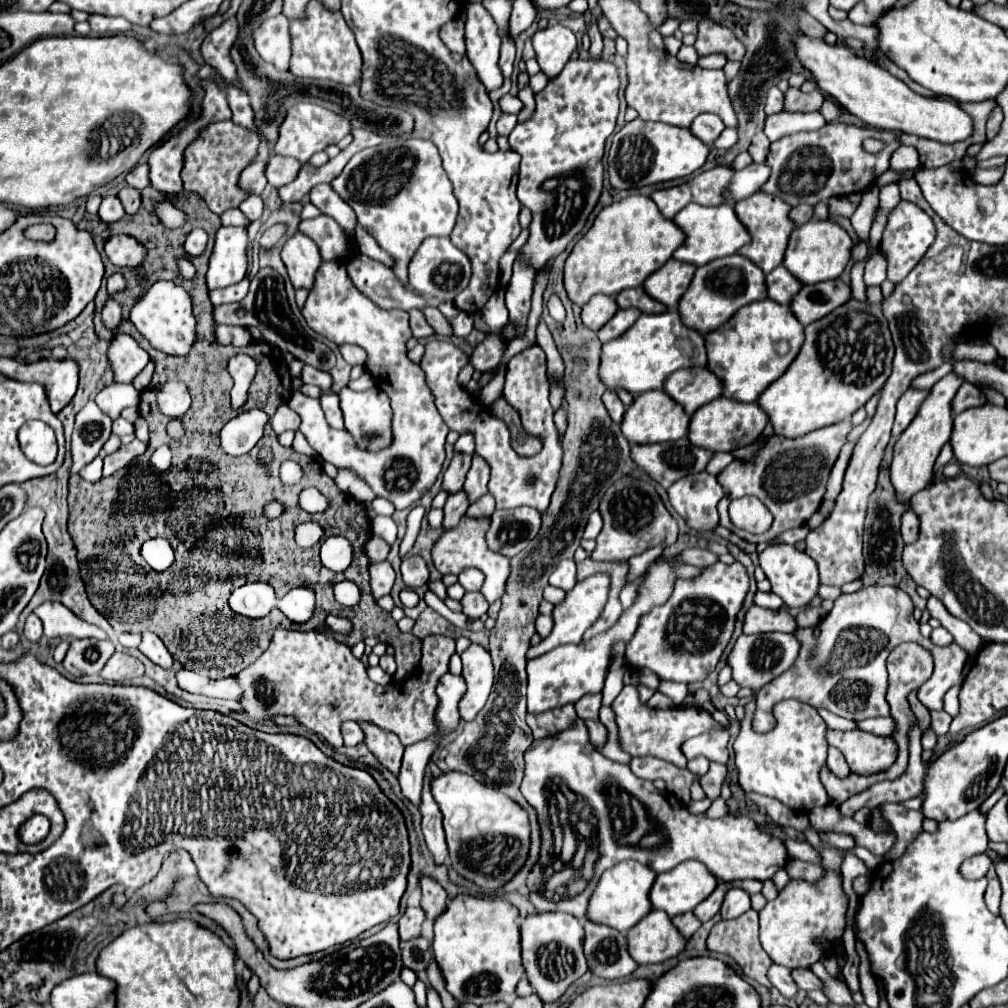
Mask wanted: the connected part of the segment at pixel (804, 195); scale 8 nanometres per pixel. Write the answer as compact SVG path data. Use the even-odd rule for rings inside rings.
M830 122L812 132L798 132L772 142L766 164L772 168L772 174L762 188L790 206L798 204L818 204L832 196L850 196L856 192L866 192L874 180L890 168L890 156L900 146L900 138L894 132L876 130L876 128L858 128L854 124ZM864 138L880 138L886 142L886 148L878 154L868 154L862 150Z

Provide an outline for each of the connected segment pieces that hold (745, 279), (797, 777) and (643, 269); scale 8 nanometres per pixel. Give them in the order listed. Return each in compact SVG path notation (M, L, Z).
M734 254L708 262L706 266L700 266L692 278L690 288L680 298L678 310L682 310L682 318L686 318L686 322L690 322L696 330L702 330L702 334L708 334L718 326L726 324L726 320L730 320L734 312L740 310L742 306L764 298L766 298L764 272L748 258Z
M750 700L746 704L746 716L742 720L742 732L734 742L734 760L738 768L738 782L744 792L758 792L780 800L790 810L810 812L816 806L826 806L826 790L820 782L820 768L826 764L828 742L826 742L826 722L820 718L816 708L802 702L784 700L774 706L774 716L778 720L776 728L766 734L752 734L752 718L756 704Z
M628 196L606 206L592 228L578 240L564 268L564 286L572 302L584 306L594 294L616 296L626 288L638 288L644 280L664 266L674 250L682 246L686 234L664 218L650 196Z

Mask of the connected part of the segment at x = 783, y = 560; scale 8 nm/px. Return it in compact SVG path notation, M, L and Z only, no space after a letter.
M784 544L784 546L766 548L760 554L760 568L770 580L771 591L778 594L788 608L806 608L812 602L812 598L818 596L818 588L820 588L818 566L806 552L798 552L794 546Z

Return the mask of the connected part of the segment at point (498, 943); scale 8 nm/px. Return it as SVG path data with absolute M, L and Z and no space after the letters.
M458 894L452 898L442 916L434 922L434 958L444 974L446 990L460 1002L474 1002L478 1006L486 1002L508 1000L516 992L518 980L524 976L524 966L520 958L520 924L518 910L502 898L480 898L472 894Z

